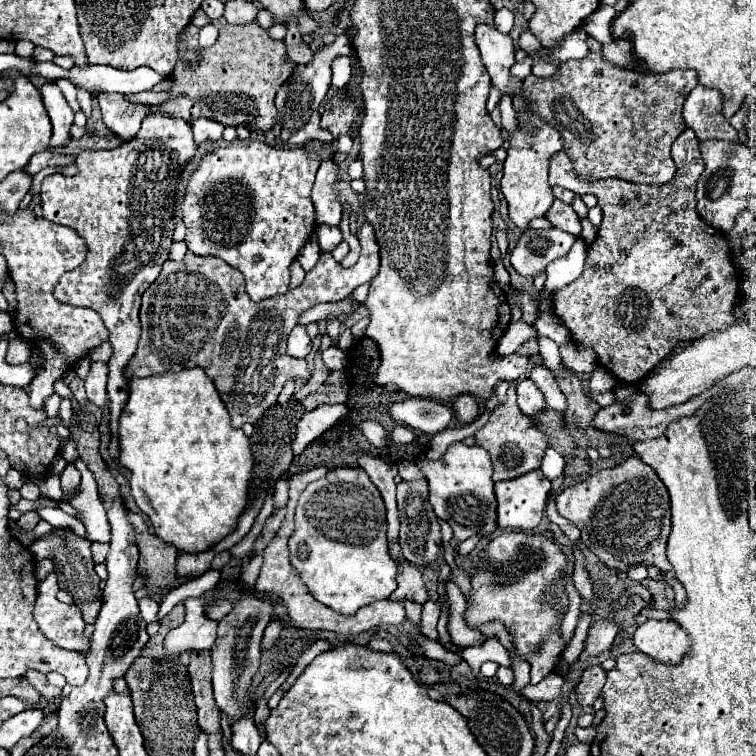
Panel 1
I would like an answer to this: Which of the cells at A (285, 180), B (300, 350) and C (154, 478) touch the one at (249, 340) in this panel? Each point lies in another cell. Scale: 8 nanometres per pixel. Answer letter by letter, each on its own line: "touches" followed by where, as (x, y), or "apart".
A: touches (241, 274)
B: touches (286, 344)
C: touches (207, 376)

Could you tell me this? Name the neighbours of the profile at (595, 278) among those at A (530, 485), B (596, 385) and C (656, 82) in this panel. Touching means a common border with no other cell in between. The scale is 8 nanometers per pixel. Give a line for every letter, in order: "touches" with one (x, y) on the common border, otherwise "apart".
A: apart
B: touches (610, 371)
C: touches (623, 179)

